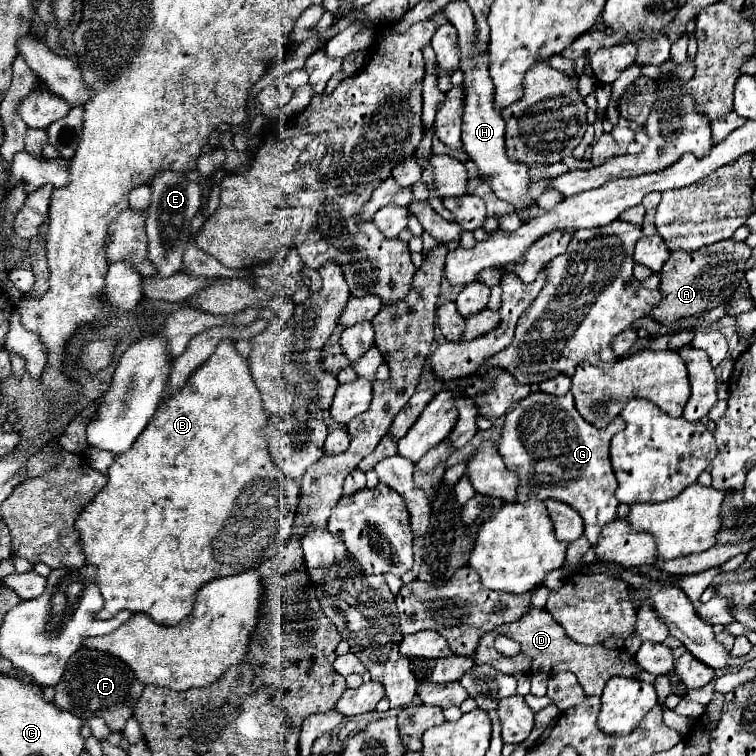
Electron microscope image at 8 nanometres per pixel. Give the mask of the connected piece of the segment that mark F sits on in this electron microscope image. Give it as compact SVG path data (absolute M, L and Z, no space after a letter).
M81 648L79 654L73 654L67 662L63 680L55 686L55 704L61 710L73 710L79 718L93 718L99 716L107 722L107 726L115 732L121 732L127 720L133 716L133 706L143 692L143 682L131 672L129 666L113 654Z

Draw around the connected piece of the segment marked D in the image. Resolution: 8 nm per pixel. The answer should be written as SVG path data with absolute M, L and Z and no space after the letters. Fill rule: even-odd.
M531 608L527 616L523 616L521 620L513 622L513 624L503 624L499 628L495 628L491 634L483 636L475 654L475 662L477 664L491 664L493 668L497 668L503 674L517 674L517 672L525 672L525 674L535 674L535 672L545 672L545 674L559 674L559 672L573 672L577 674L579 684L583 686L587 696L601 696L605 684L609 678L613 676L623 676L623 678L639 678L639 664L633 660L635 656L629 654L627 650L607 650L601 644L593 644L593 646L585 646L579 642L573 642L563 628L559 628L559 624L551 618L549 612L539 610L539 608ZM503 634L509 636L511 640L515 640L521 646L521 652L513 658L503 656L501 652L497 652L493 648L495 638Z

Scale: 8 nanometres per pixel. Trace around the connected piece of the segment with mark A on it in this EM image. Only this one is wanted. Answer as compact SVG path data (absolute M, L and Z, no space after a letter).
M723 240L715 246L707 246L695 252L673 252L661 272L661 304L651 312L659 324L673 324L685 316L699 316L705 310L717 308L727 302L735 288L739 288L745 274L745 262L751 256L751 248L745 242Z

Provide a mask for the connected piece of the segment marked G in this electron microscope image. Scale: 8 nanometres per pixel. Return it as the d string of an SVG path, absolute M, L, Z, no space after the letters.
M543 392L523 398L507 416L499 442L499 454L509 470L519 472L519 502L525 504L529 496L539 500L555 498L575 508L585 520L585 536L591 546L605 524L617 518L619 500L615 498L615 472L611 468L609 444L615 432L625 428L623 418L615 418L605 430L587 424L575 410L573 396L549 396Z

